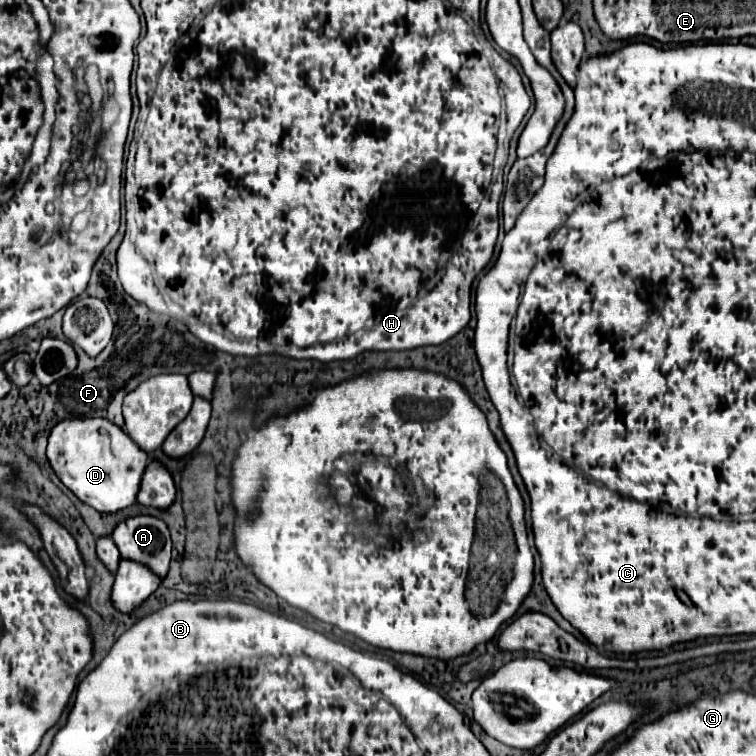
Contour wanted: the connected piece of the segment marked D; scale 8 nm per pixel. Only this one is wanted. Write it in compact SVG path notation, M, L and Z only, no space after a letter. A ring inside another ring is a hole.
M85 418L61 420L53 426L47 444L47 460L57 478L81 502L99 512L117 512L135 502L149 456L135 446L125 428L119 428L105 418Z

